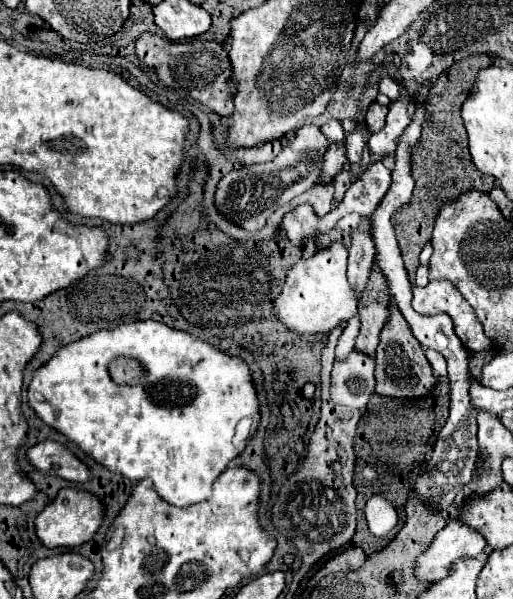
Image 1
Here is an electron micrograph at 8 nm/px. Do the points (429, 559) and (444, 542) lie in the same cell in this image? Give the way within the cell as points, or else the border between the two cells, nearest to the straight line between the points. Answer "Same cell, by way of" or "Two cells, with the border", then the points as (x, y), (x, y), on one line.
Same cell, by way of (435, 551)

